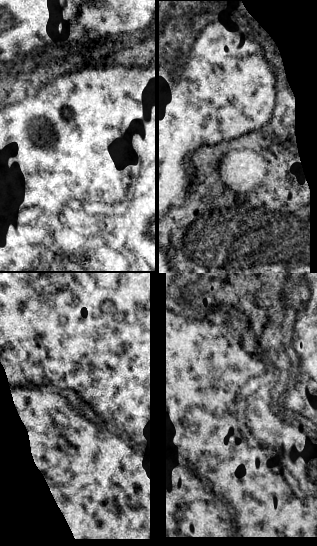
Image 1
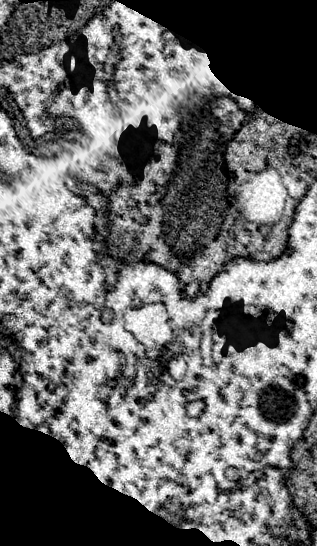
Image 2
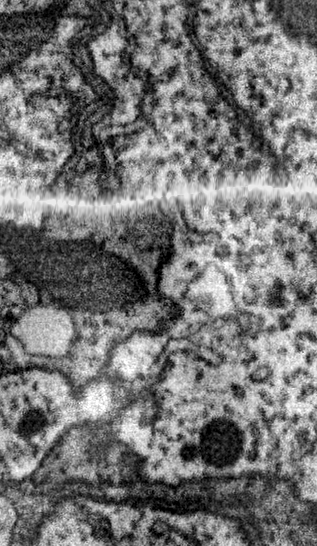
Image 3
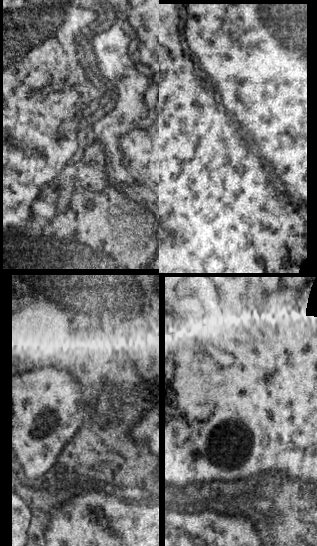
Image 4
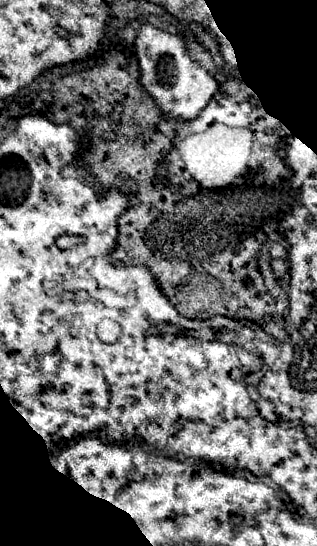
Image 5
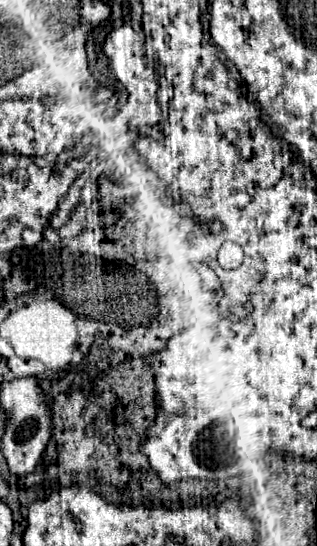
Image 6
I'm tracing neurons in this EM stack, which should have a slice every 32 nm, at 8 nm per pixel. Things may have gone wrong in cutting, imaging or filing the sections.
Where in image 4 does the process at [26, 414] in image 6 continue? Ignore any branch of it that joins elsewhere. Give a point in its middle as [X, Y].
[47, 411]

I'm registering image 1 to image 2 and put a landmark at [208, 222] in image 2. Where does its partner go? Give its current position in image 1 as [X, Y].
[212, 223]

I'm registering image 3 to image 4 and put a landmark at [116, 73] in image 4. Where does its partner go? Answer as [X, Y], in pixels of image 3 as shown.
[115, 76]

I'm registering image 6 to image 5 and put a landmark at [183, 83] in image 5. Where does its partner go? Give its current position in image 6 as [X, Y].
[21, 409]

